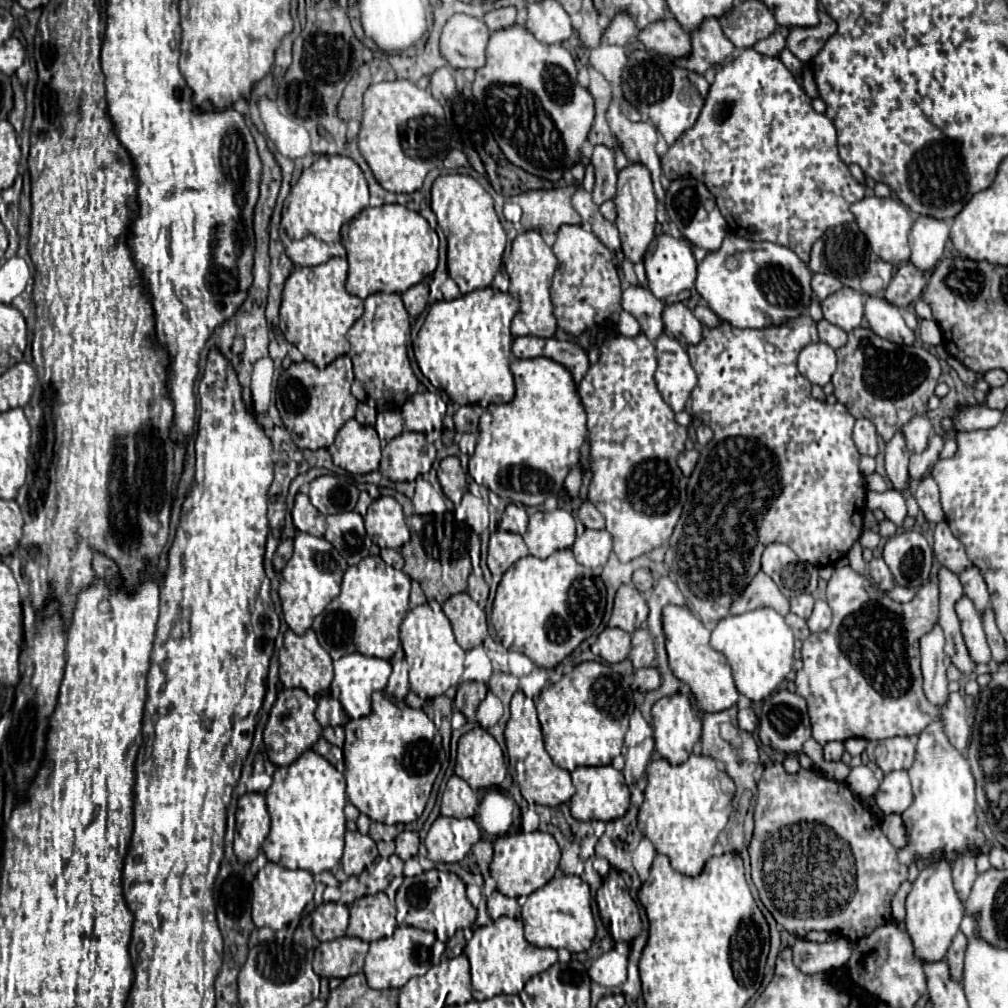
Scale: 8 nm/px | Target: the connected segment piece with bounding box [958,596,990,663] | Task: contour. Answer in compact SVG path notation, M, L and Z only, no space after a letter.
M967 596L958 600L958 619L962 623L962 635L972 659L976 663L990 663L990 649L982 629L982 617Z

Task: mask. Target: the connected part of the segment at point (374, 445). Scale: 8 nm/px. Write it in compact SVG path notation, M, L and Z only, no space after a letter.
M350 419L336 435L334 446L336 451L332 453L333 462L346 469L348 473L354 475L366 475L372 471L378 471L378 463L381 460L381 442L378 433L374 433L374 427L370 425L360 425L356 419Z

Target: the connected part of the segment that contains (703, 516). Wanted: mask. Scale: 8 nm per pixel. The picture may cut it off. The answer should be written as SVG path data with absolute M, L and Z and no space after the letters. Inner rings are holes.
M798 317L786 325L770 327L770 329L738 329L738 327L732 327L730 323L720 323L714 329L704 327L704 339L698 345L688 347L690 363L698 375L698 383L692 391L692 409L702 423L710 425L710 429L714 431L714 439L710 445L702 447L698 465L696 465L694 473L690 475L688 501L686 501L682 517L670 537L670 549L666 553L664 563L668 565L670 573L676 577L676 583L682 589L682 593L688 601L688 607L692 605L694 615L700 617L702 621L720 621L722 617L730 615L730 601L738 593L742 593L742 589L758 573L760 555L766 545L776 543L776 541L786 543L788 547L792 547L792 551L798 555L800 561L812 563L816 567L826 567L826 565L834 565L838 559L846 557L846 553L858 541L858 537L862 533L862 527L864 527L864 509L862 507L866 501L866 485L864 485L866 481L858 467L860 453L858 453L858 449L854 449L854 443L852 443L854 417L848 413L848 409L842 403L830 405L826 401L814 399L810 395L810 387L812 387L810 381L806 381L806 377L802 377L796 367L796 359L798 359L798 353L802 351L802 347L816 343L816 341L818 341L816 323L810 317Z

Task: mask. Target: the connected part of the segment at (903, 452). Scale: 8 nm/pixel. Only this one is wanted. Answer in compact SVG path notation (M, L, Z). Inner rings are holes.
M896 433L890 443L886 443L886 475L896 491L906 491L910 487L908 475L908 457L910 451L906 449L902 433Z

